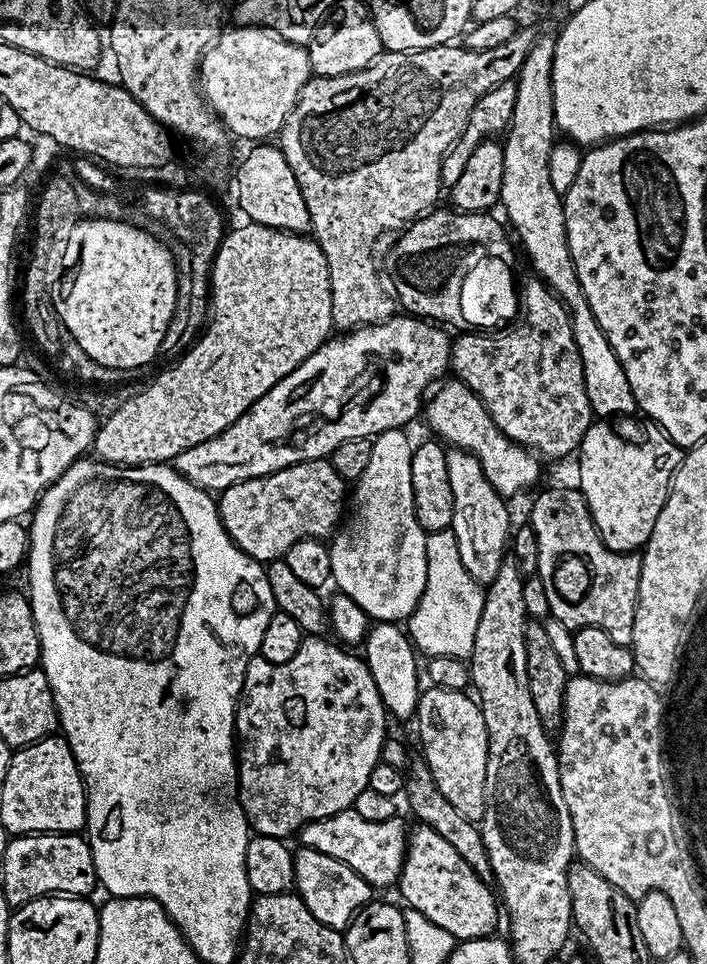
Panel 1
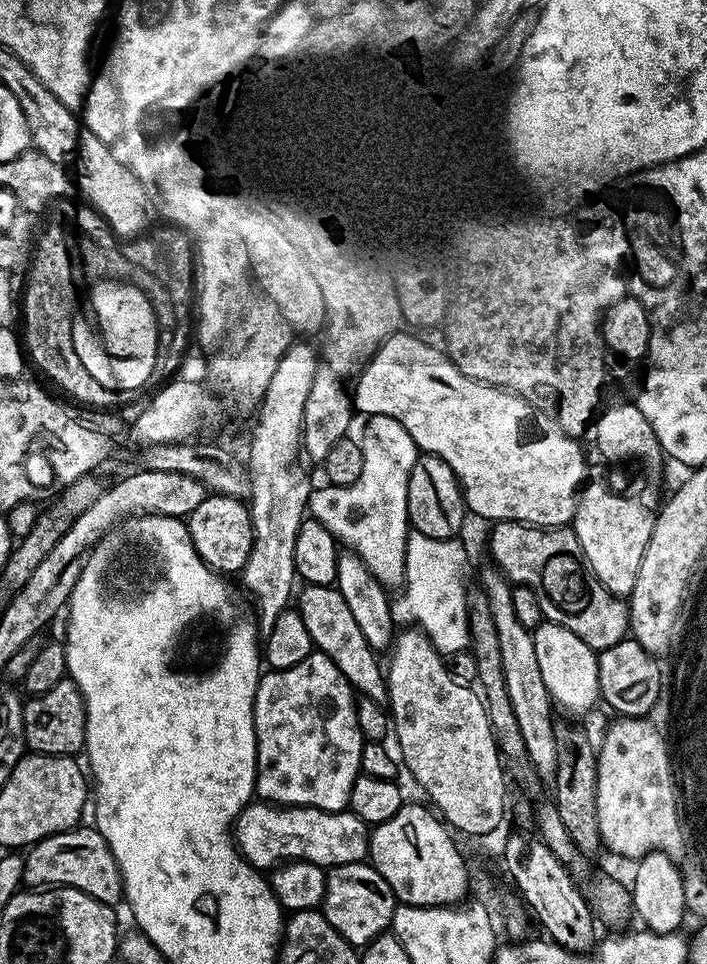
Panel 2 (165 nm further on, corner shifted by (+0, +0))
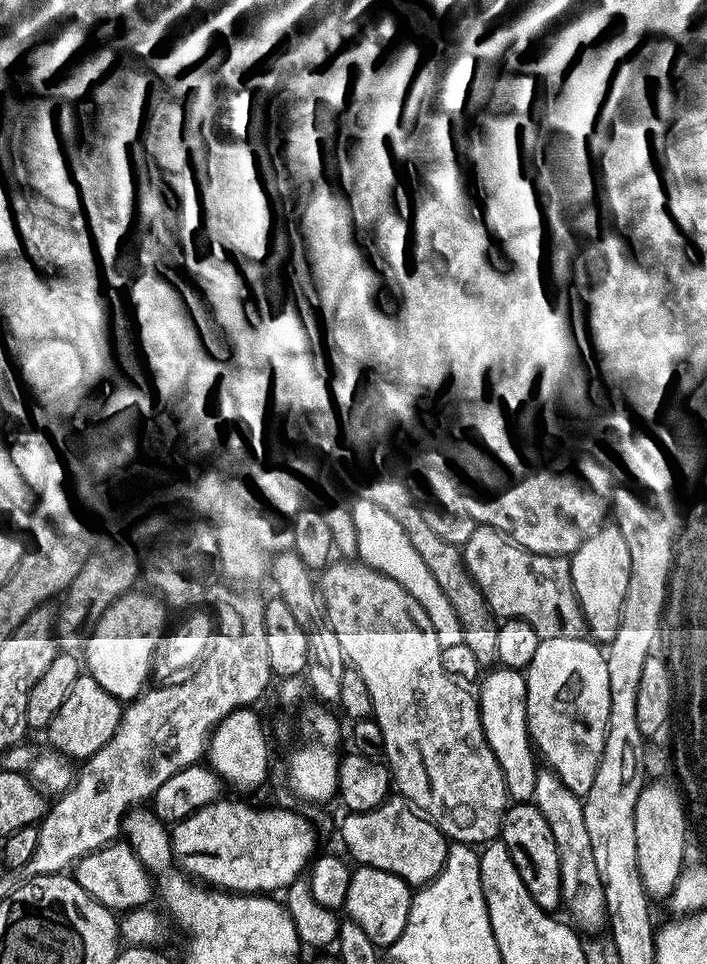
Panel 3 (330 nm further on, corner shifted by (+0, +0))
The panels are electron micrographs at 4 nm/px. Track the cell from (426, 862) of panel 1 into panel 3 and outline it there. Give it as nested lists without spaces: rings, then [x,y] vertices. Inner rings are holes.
[[[396,794],[369,812],[348,812],[340,824],[347,855],[360,866],[386,870],[410,886],[423,886],[436,877],[446,862],[449,841],[443,832],[403,796]]]

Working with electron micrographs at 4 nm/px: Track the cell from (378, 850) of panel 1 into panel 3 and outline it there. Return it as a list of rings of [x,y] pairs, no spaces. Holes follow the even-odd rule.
[[[221,798],[195,808],[183,820],[175,821],[170,832],[174,863],[185,876],[225,892],[241,894],[276,894],[287,890],[296,880],[301,879],[300,872],[312,864],[317,855],[316,828],[291,807],[255,808],[252,804],[242,804],[238,800]]]

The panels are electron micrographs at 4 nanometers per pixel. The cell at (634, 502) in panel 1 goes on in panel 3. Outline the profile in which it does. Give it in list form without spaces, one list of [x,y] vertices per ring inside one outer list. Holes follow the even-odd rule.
[[[605,523],[582,542],[577,552],[571,553],[570,559],[574,590],[582,606],[587,635],[595,643],[607,646],[614,634],[618,634],[622,602],[626,598],[626,586],[630,586],[630,550],[626,547],[626,538],[622,538],[622,530],[615,523]]]

